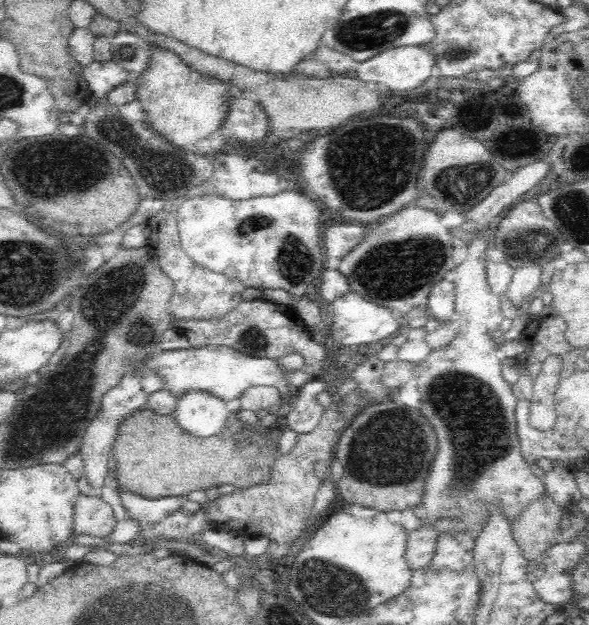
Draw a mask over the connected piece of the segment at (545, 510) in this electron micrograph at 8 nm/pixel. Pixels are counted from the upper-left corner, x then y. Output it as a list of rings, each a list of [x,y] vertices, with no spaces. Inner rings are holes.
[[[546,494],[545,497],[533,501],[533,503],[525,509],[525,513],[523,513],[517,521],[513,521],[510,527],[511,535],[513,541],[521,550],[525,561],[528,563],[535,561],[537,557],[545,553],[546,549],[549,549],[552,545],[562,540],[565,528],[564,525],[561,524],[561,521],[565,515],[566,512],[560,509],[560,507],[557,507],[548,494]]]

